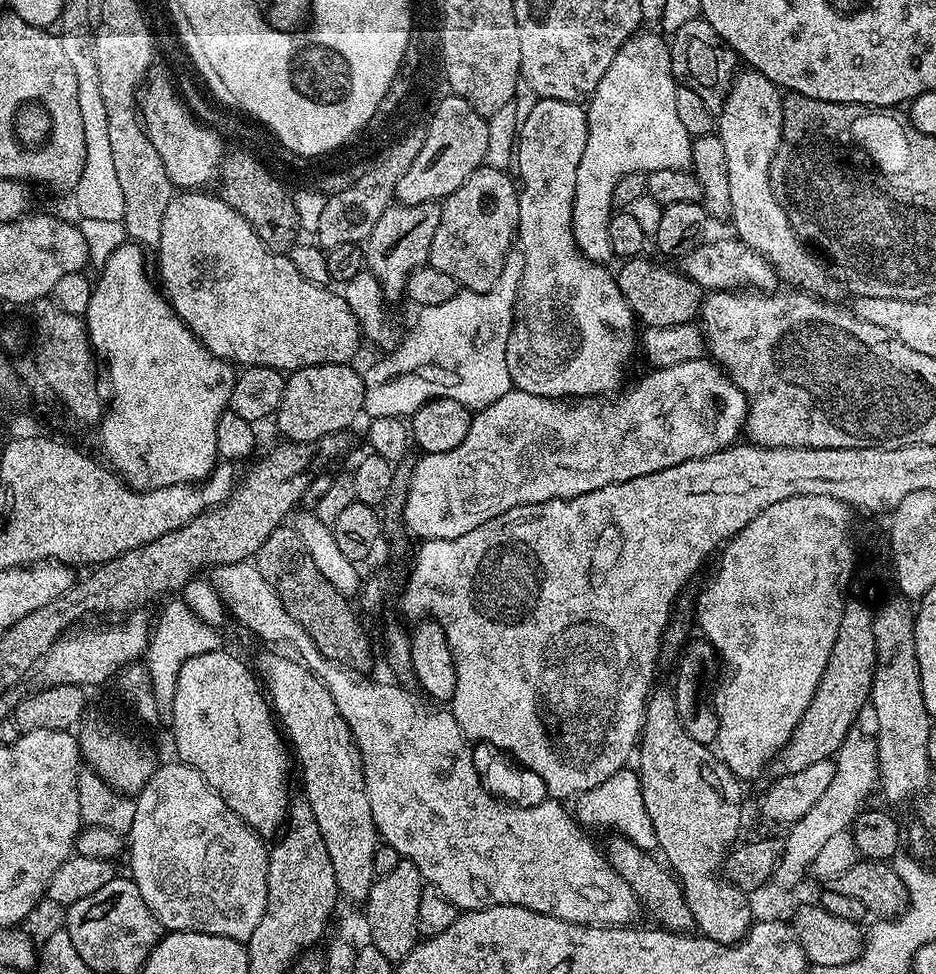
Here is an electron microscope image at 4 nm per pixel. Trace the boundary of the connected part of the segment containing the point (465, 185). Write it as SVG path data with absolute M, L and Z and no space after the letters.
M482 166L454 190L439 205L441 220L438 222L438 230L434 230L434 242L430 242L430 254L428 264L434 270L442 270L450 274L454 282L458 282L461 289L470 292L489 292L500 280L502 266L506 266L508 252L514 247L514 241L518 236L520 223L518 222L518 210L520 209L520 194L518 184L512 180L500 168L488 168Z

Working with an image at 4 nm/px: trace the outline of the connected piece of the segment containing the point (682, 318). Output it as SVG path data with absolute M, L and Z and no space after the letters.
M628 258L623 261L620 272L615 273L618 290L630 306L633 317L641 320L644 328L665 328L693 323L700 315L702 289L683 271L659 268L645 258Z

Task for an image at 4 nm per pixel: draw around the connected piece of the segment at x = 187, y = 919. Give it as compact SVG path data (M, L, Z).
M183 762L175 763L164 765L161 763L135 797L134 826L126 837L126 857L128 856L129 862L132 863L130 879L138 886L138 890L142 894L146 906L150 906L154 918L158 918L161 929L168 932L201 932L247 942L250 934L254 934L254 929L258 926L258 921L266 910L266 874L268 873L269 849L261 836L250 826L246 826L246 822L242 822L242 818L238 818L238 814L234 814L234 810L230 810L230 806L226 806L226 802L222 802L220 795L207 784L202 778L202 774L198 774L198 770L194 770Z

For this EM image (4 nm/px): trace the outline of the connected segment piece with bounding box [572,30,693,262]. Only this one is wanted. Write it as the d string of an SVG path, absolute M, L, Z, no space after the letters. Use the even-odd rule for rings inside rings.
M641 30L620 47L614 62L610 62L610 70L602 74L602 82L598 82L594 94L586 104L588 134L586 150L582 150L582 162L578 162L578 182L574 182L572 233L576 238L576 244L580 247L580 253L593 262L605 259L603 256L604 252L606 256L612 195L614 186L618 186L621 178L626 178L626 174L631 172L649 173L654 170L692 167L693 137L686 134L674 106L674 94L678 85L672 74L672 50L669 41L659 31L656 32Z

